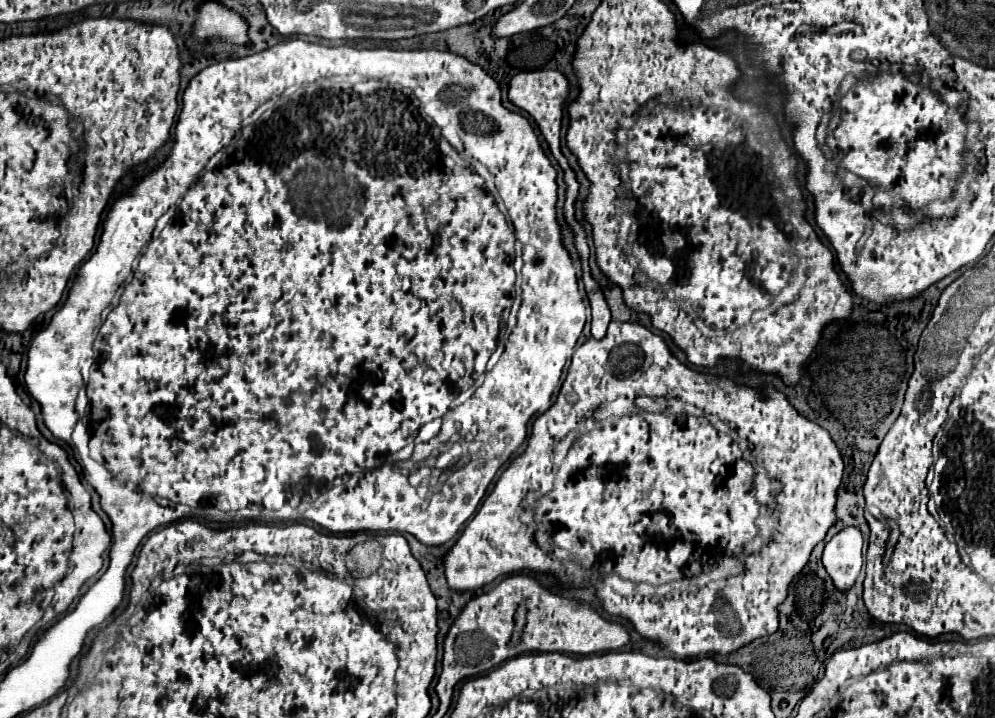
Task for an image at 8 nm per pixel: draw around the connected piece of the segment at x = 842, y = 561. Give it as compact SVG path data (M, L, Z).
M856 526L840 530L824 548L822 564L838 590L848 590L862 568L862 532Z

